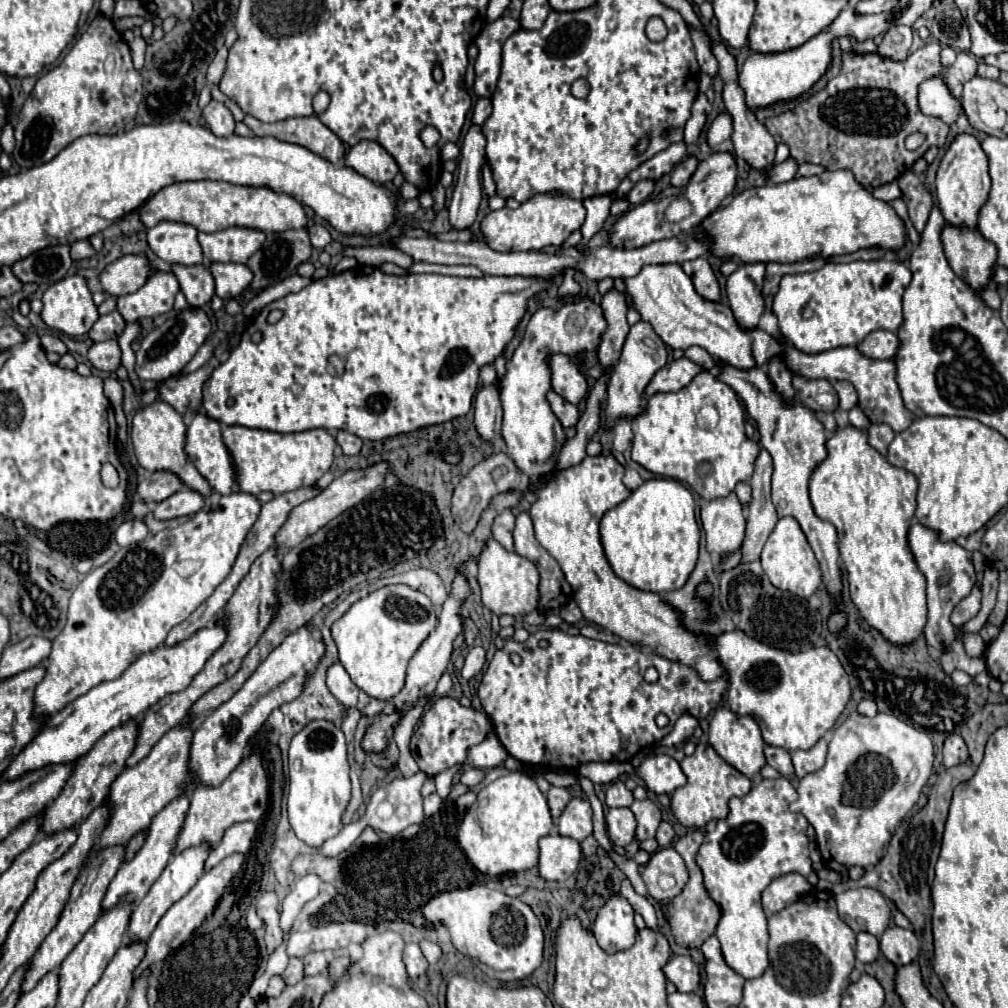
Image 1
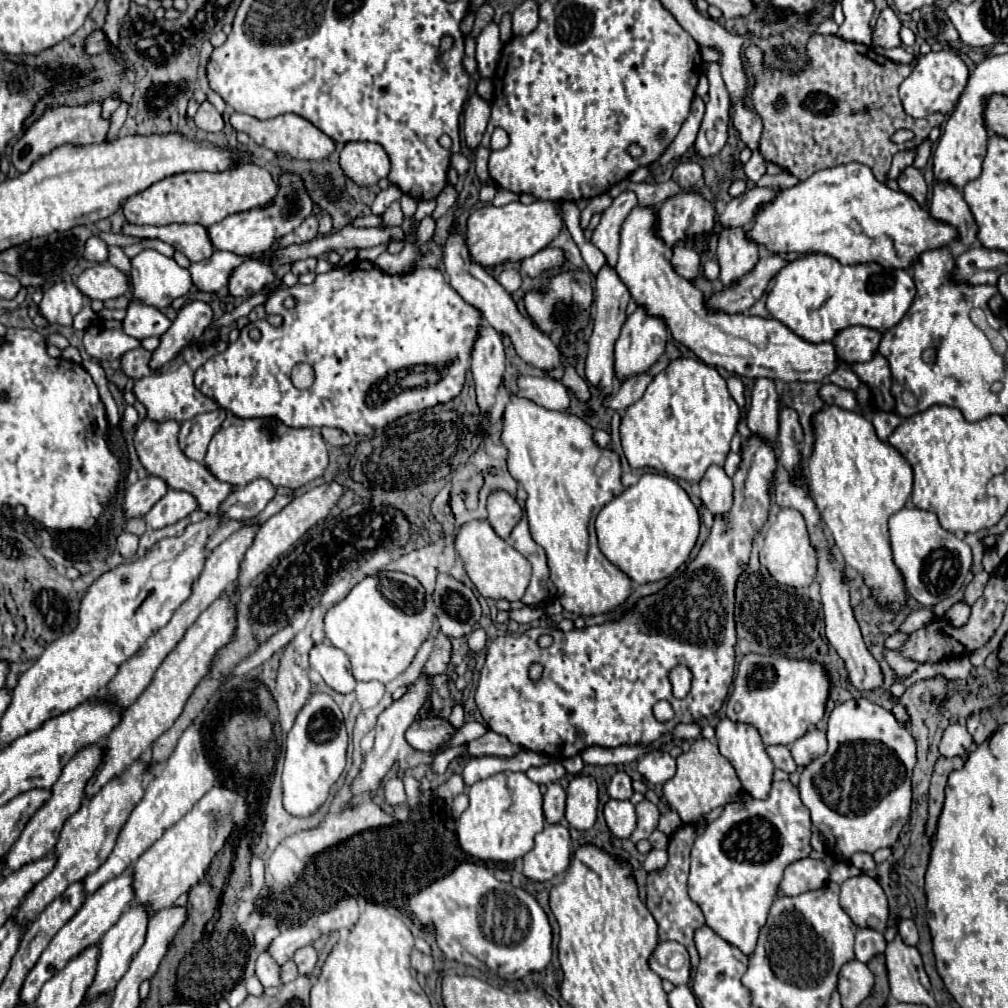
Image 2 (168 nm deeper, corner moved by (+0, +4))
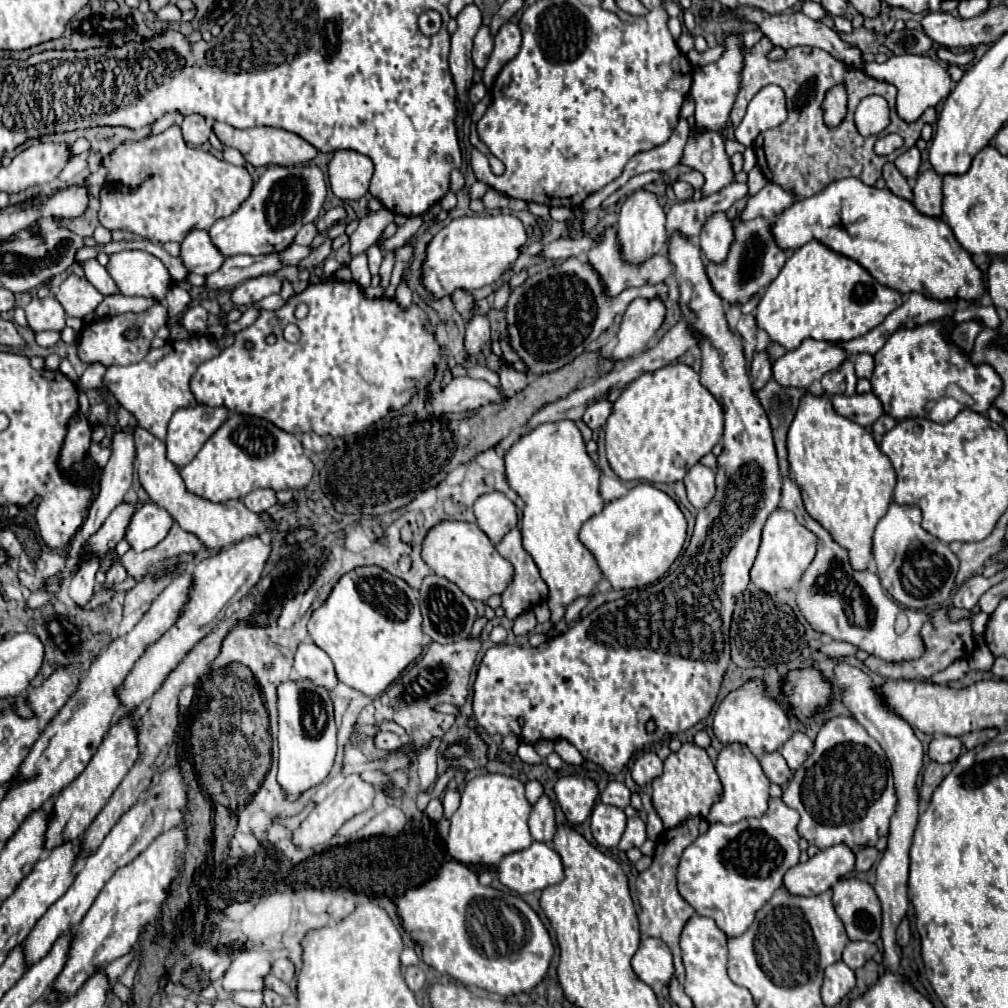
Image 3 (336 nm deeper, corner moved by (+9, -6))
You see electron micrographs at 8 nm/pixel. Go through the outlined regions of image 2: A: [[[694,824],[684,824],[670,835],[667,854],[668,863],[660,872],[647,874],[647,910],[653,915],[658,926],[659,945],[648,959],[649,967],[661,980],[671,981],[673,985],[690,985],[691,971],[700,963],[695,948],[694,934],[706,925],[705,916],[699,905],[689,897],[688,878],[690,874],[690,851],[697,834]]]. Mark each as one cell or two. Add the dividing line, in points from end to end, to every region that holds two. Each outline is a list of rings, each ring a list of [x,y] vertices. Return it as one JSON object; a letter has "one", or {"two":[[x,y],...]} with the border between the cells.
{"A":{"two":[[660,942],[664,940],[680,942],[688,953],[692,968]]}}

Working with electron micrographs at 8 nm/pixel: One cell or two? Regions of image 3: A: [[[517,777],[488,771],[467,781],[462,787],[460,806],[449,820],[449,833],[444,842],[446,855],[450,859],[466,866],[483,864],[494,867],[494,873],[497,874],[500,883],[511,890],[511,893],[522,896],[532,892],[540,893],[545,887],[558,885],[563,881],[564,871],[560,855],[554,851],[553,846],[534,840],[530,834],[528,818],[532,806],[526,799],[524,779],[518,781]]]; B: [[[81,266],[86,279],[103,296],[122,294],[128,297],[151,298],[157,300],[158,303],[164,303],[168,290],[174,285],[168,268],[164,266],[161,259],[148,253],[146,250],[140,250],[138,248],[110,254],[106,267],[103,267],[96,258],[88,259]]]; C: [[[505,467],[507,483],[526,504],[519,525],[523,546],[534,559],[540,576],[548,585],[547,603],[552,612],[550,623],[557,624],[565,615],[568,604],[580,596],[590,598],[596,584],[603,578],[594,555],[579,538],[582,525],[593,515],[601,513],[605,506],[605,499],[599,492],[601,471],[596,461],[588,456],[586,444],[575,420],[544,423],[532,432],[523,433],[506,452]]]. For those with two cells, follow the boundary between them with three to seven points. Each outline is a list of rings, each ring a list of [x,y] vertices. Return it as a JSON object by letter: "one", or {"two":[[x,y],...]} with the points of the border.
{"A":{"two":[[535,840],[526,848],[507,853],[495,867]]},"B":{"two":[[105,267],[112,280],[120,293]]},"C":"one"}

